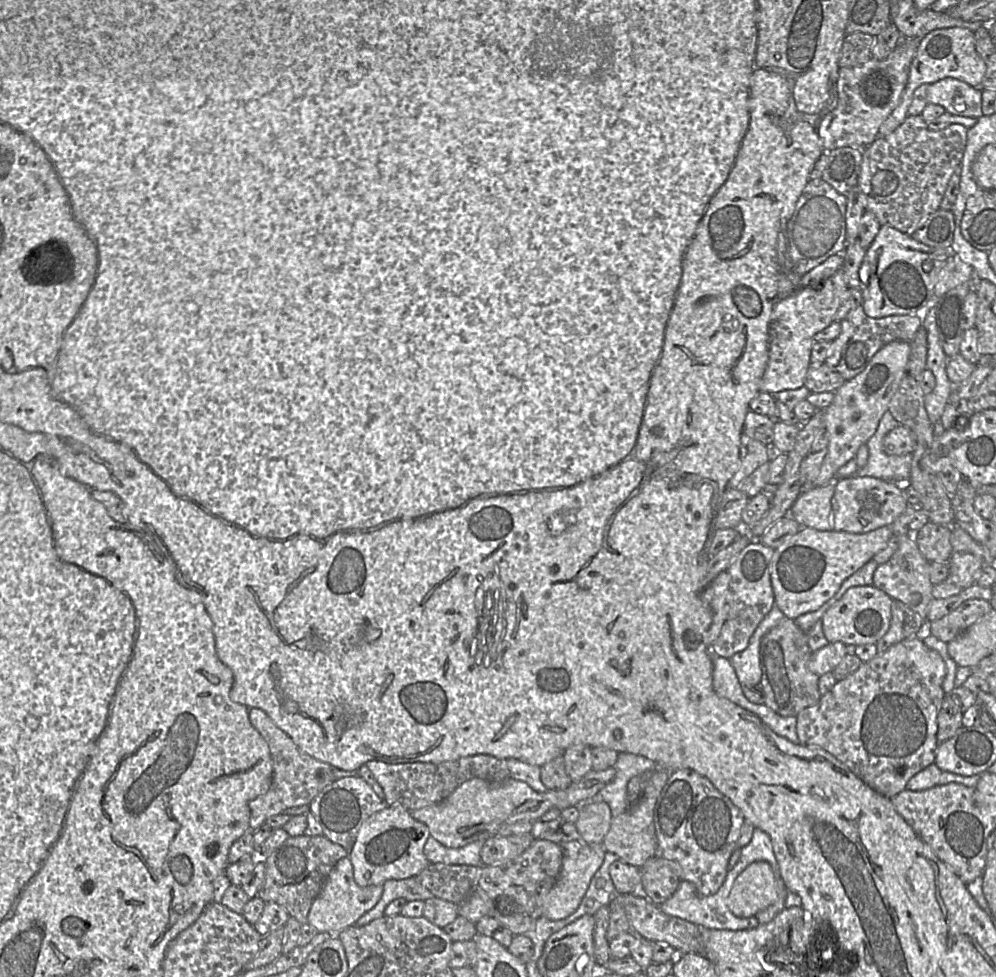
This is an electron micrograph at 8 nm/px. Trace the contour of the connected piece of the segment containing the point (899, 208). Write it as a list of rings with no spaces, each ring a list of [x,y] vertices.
[[[908,115],[892,133],[878,136],[863,151],[858,176],[858,187],[865,200],[865,211],[873,213],[881,225],[891,226],[912,236],[926,219],[940,208],[949,180],[956,167],[961,165],[967,143],[967,131],[961,124],[950,124],[937,131],[930,130],[921,115]]]

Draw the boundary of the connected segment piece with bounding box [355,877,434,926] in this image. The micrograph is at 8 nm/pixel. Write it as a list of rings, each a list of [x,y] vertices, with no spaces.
[[[417,877],[388,880],[383,883],[383,893],[377,904],[364,913],[356,922],[357,926],[364,926],[371,921],[384,916],[386,906],[397,898],[407,901],[426,901],[434,895],[425,888]]]

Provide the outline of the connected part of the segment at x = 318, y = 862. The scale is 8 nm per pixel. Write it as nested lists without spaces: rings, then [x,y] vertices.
[[[324,835],[289,836],[268,857],[261,858],[266,866],[265,881],[257,896],[265,902],[281,905],[302,925],[308,923],[308,913],[313,901],[321,892],[337,862],[348,854],[348,850]]]

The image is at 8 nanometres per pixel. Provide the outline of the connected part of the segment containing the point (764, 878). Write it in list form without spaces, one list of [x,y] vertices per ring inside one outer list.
[[[755,861],[736,878],[728,897],[728,907],[740,918],[749,918],[774,904],[786,887],[767,861]]]

